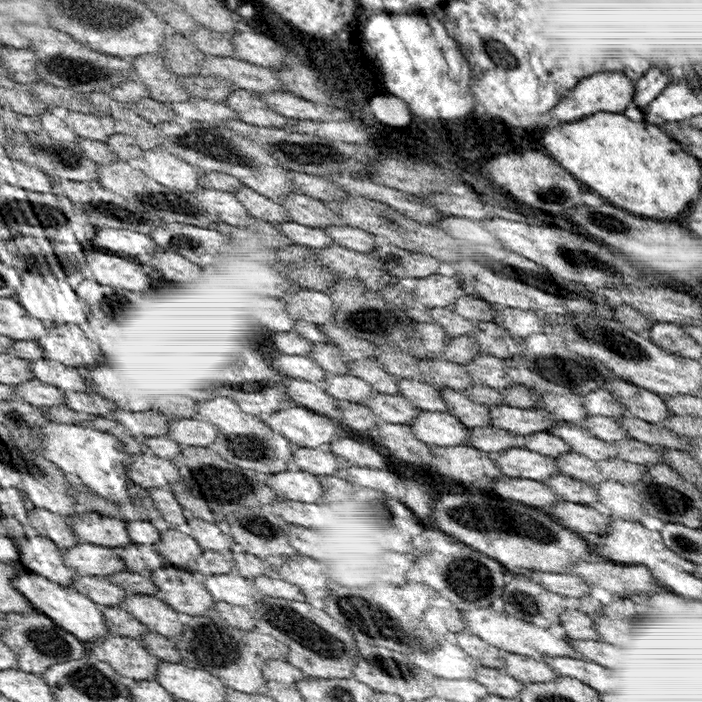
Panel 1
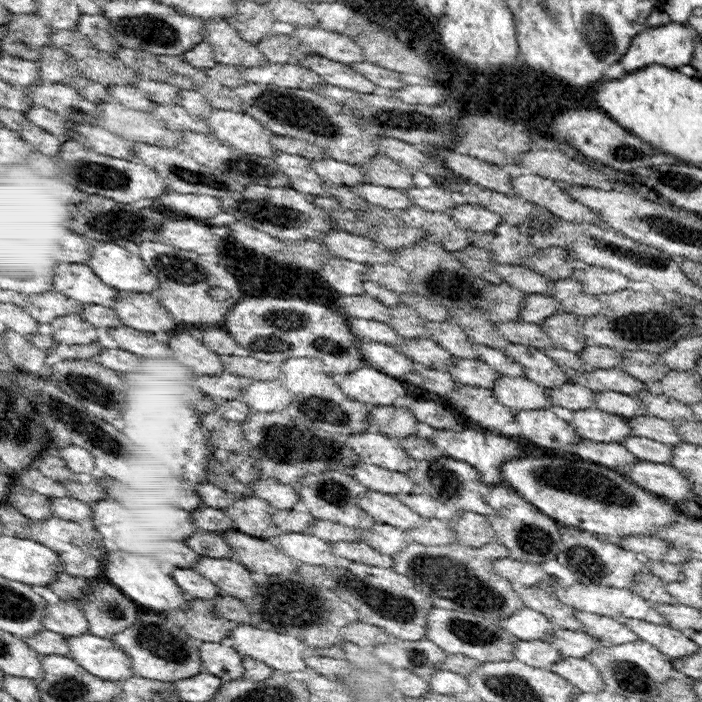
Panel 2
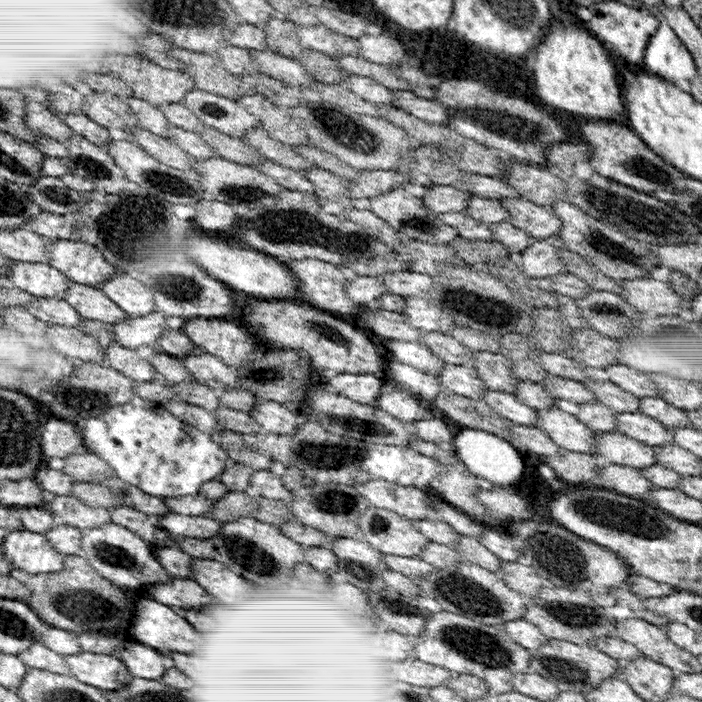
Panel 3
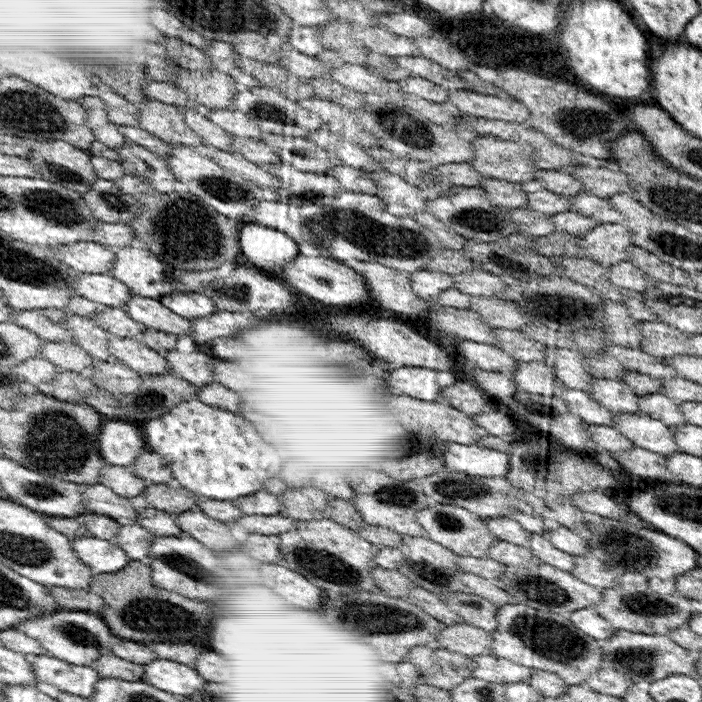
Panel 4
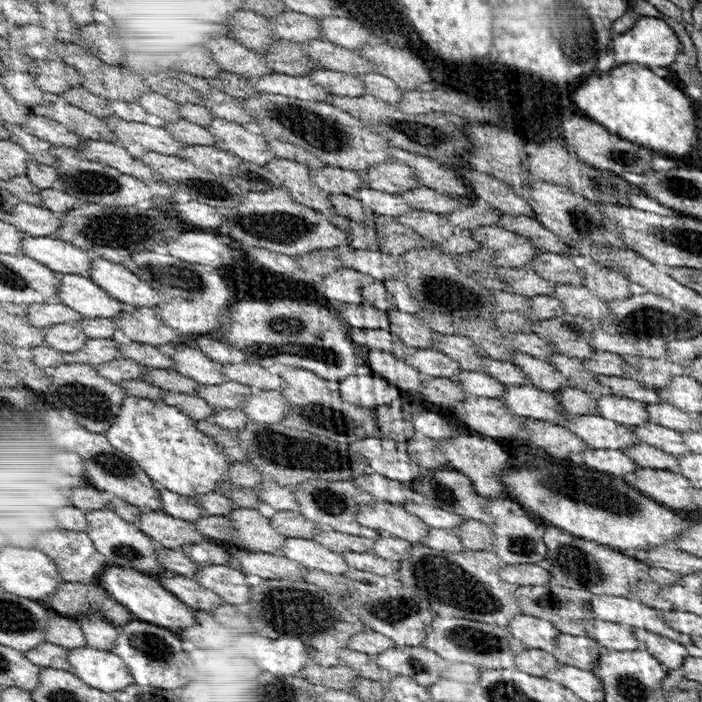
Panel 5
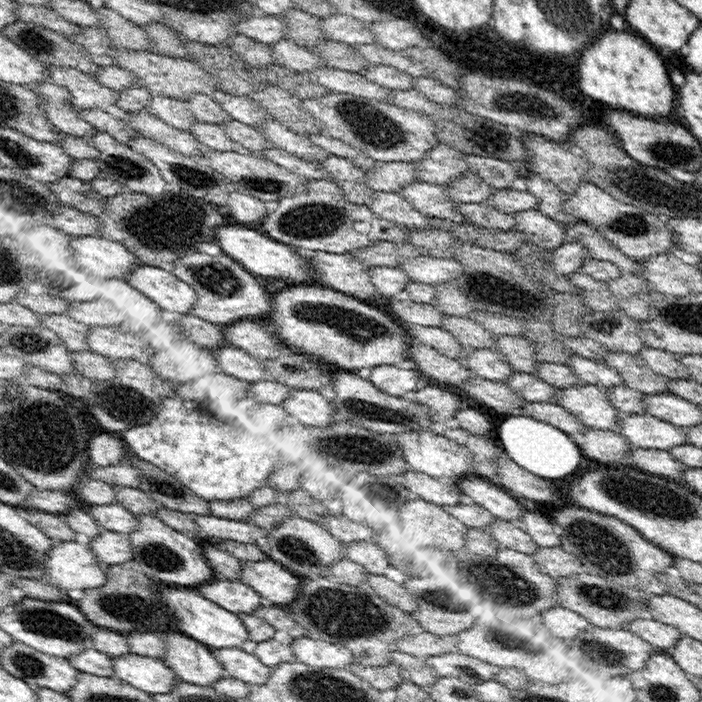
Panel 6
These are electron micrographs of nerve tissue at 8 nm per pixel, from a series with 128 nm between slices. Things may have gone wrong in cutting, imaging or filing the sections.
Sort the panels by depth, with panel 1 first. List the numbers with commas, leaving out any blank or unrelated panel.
1, 2, 5, 6, 3, 4

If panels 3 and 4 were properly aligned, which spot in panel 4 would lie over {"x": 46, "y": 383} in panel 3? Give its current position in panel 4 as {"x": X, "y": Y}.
{"x": 97, "y": 388}

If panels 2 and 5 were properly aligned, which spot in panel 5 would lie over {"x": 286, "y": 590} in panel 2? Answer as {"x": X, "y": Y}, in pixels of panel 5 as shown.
{"x": 273, "y": 596}

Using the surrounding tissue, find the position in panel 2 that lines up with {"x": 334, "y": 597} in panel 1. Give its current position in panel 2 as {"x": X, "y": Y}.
{"x": 394, "y": 556}

